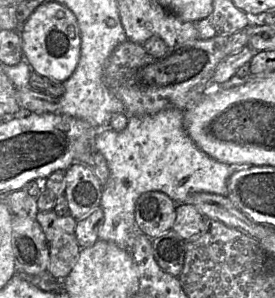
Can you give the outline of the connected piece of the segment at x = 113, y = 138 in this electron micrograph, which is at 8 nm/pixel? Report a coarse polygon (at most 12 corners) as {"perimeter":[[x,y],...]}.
{"perimeter":[[184,111],[97,129],[110,172],[98,238],[128,250],[140,195],[227,197],[234,166],[185,130]]}

